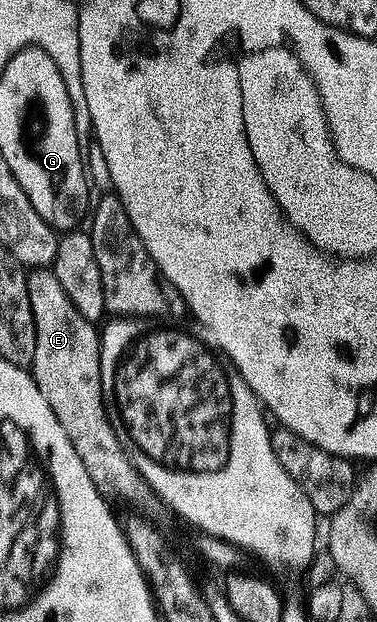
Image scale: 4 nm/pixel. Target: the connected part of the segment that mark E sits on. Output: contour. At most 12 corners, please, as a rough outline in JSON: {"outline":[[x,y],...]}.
{"outline":[[53,269],[29,271],[32,377],[94,489],[152,491],[102,391],[99,327]]}

